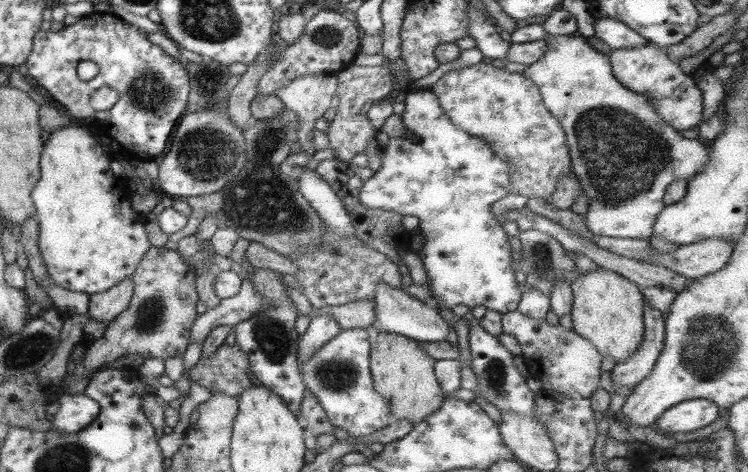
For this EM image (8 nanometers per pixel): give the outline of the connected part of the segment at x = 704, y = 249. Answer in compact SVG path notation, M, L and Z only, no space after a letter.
M711 238L694 244L679 245L675 251L667 254L660 254L650 248L650 260L652 260L653 264L671 269L680 276L687 277L691 280L706 276L707 274L714 274L722 266L725 266L725 263L729 261L732 249L732 242L720 240L719 238Z

